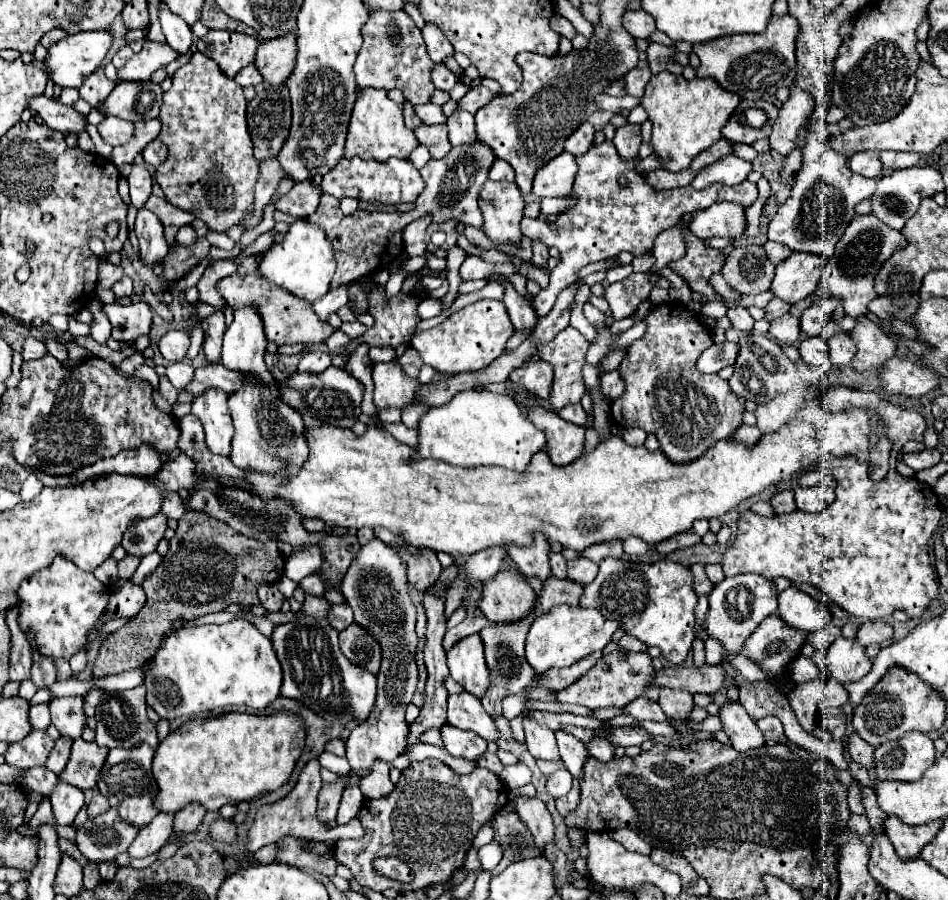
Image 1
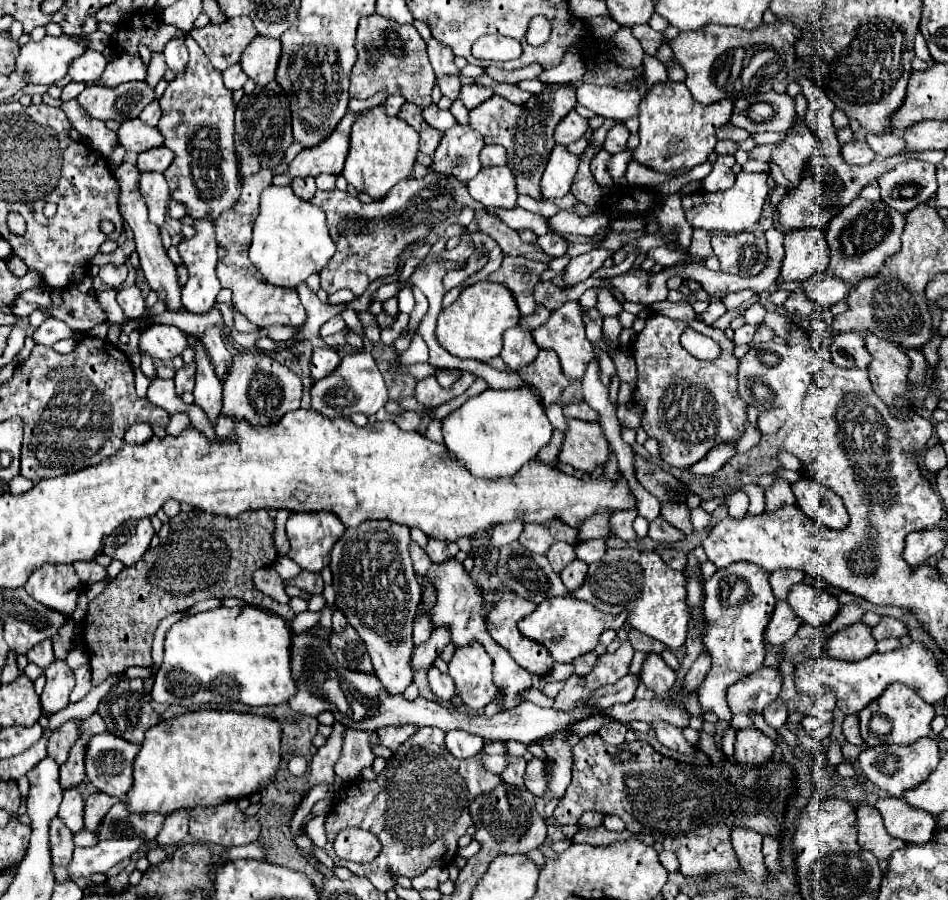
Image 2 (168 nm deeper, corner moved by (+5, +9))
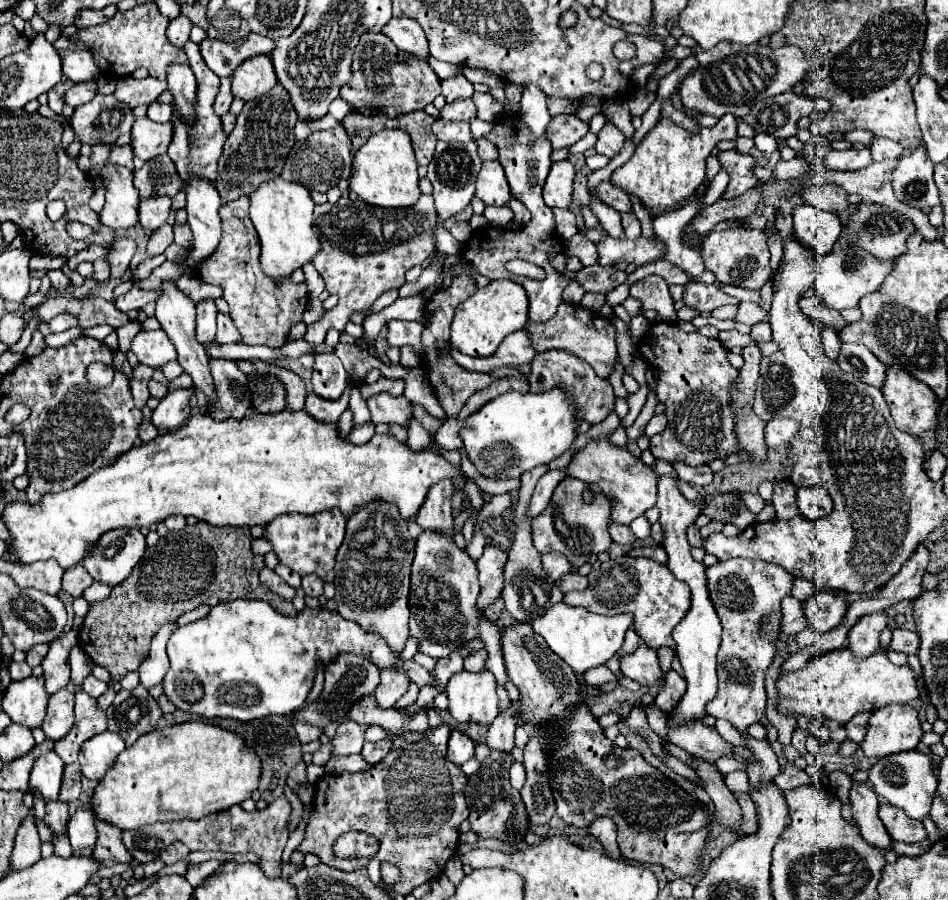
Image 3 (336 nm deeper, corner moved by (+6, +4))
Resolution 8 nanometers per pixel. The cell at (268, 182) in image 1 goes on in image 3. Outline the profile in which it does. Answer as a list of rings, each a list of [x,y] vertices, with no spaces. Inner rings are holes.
[[[240,197],[236,201],[230,201],[220,207],[220,219],[222,219],[222,237],[216,247],[216,251],[206,257],[202,263],[198,263],[196,271],[198,277],[204,283],[218,285],[222,289],[222,299],[230,307],[230,317],[236,323],[242,343],[244,345],[266,345],[272,349],[280,349],[288,341],[290,327],[298,321],[302,321],[302,313],[308,305],[308,291],[306,283],[294,283],[292,279],[282,279],[280,285],[276,285],[262,269],[260,269],[260,239],[256,235],[256,229],[252,227],[250,215],[248,215],[248,197]]]

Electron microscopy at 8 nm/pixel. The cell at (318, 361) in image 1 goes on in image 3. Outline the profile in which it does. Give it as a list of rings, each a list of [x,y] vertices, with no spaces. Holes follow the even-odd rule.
[[[320,353],[314,357],[312,387],[314,393],[324,399],[340,399],[348,387],[348,373],[334,353]]]

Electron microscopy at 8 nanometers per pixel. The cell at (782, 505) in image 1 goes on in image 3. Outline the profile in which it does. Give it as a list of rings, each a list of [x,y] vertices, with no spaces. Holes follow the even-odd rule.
[[[788,479],[774,483],[772,505],[776,509],[776,519],[792,519],[800,515],[796,505],[796,487]]]

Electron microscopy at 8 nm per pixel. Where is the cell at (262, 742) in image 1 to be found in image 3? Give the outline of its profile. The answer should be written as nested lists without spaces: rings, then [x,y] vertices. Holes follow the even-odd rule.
[[[190,721],[154,729],[148,735],[140,735],[140,739],[136,739],[132,747],[126,747],[94,789],[92,811],[100,821],[112,823],[120,831],[140,829],[144,825],[160,821],[202,819],[210,813],[240,805],[258,787],[258,779],[260,759],[256,759],[256,755],[252,755],[252,751],[248,751],[248,747],[240,743],[240,739],[236,739],[236,733],[200,721]]]

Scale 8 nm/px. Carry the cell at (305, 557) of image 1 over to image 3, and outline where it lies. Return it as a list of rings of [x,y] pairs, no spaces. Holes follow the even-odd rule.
[[[340,509],[336,511],[320,511],[316,515],[284,515],[280,519],[274,519],[264,527],[264,539],[270,541],[272,551],[280,559],[282,565],[294,569],[300,575],[316,573],[324,581],[334,581],[334,561],[336,553],[344,539],[344,527],[346,517]]]

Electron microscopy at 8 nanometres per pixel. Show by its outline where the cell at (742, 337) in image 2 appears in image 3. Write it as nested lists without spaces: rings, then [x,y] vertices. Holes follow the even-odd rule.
[[[758,323],[752,327],[752,337],[762,343],[762,341],[772,341],[772,329],[770,323]]]

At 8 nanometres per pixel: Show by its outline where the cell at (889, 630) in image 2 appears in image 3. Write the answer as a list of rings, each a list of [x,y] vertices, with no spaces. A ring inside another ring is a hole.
[[[896,627],[892,631],[892,643],[890,649],[892,651],[902,651],[906,655],[916,655],[920,647],[920,637],[916,631],[908,631],[904,627]]]

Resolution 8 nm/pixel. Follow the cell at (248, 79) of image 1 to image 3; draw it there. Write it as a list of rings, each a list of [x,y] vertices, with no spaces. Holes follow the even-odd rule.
[[[230,77],[220,81],[220,91],[218,91],[216,101],[214,101],[214,113],[216,113],[216,115],[224,115],[224,113],[230,109],[230,103],[232,103],[230,85],[232,85],[232,79],[230,79]]]

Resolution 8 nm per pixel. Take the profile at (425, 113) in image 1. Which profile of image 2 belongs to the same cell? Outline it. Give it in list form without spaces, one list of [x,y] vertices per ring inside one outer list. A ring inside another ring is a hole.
[[[431,104],[431,106],[425,106],[423,110],[423,118],[425,118],[425,122],[427,124],[431,124],[433,128],[437,128],[437,130],[447,130],[449,126],[455,126],[455,118],[453,118],[453,114],[449,112],[449,110],[439,110],[437,108],[437,104]]]

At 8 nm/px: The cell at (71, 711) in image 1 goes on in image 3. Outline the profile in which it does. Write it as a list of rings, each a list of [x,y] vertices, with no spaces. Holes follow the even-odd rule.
[[[76,629],[68,631],[66,635],[62,635],[50,643],[50,649],[42,661],[48,695],[54,695],[60,687],[68,685],[68,681],[70,681],[68,655],[76,643],[78,643],[78,631]]]

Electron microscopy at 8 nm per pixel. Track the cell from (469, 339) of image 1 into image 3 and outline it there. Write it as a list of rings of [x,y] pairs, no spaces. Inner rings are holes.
[[[510,279],[490,281],[484,289],[478,289],[472,297],[462,301],[452,321],[450,343],[452,349],[470,357],[492,357],[506,335],[524,329],[528,323],[528,295],[522,285]]]

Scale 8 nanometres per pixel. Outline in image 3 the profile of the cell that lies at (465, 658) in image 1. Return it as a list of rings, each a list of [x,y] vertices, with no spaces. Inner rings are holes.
[[[486,669],[482,673],[460,671],[448,683],[448,711],[458,723],[478,723],[490,727],[498,717],[496,679]]]

